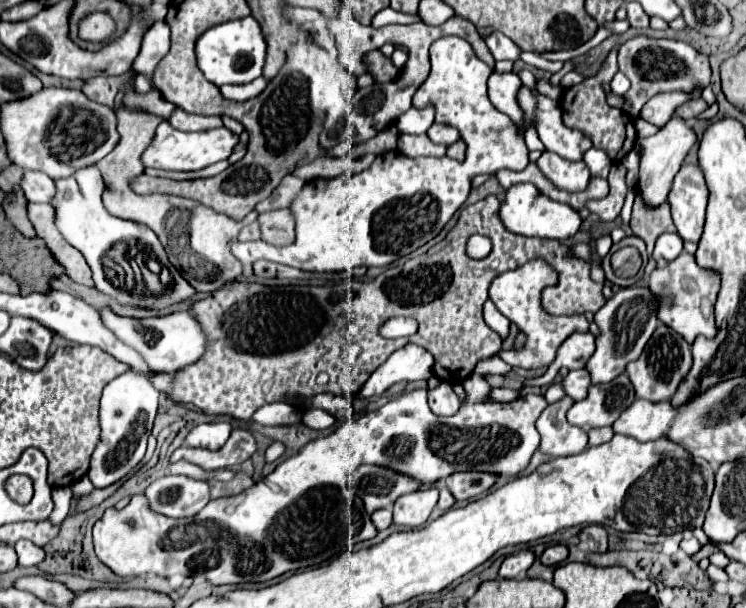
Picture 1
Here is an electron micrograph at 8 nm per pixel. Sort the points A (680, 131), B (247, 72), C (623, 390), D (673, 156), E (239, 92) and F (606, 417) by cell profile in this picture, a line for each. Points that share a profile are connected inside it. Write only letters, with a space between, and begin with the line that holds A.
A D
B
C F
E

